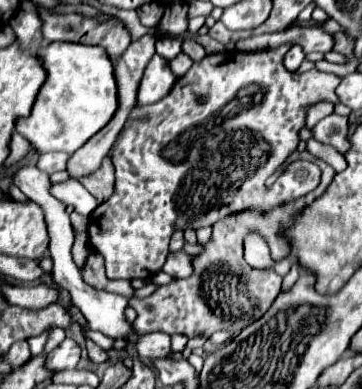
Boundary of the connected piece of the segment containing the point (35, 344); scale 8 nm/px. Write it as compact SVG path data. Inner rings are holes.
M49 327L41 335L28 339L31 356L43 353L45 341L47 340L48 334L52 328L53 327Z

